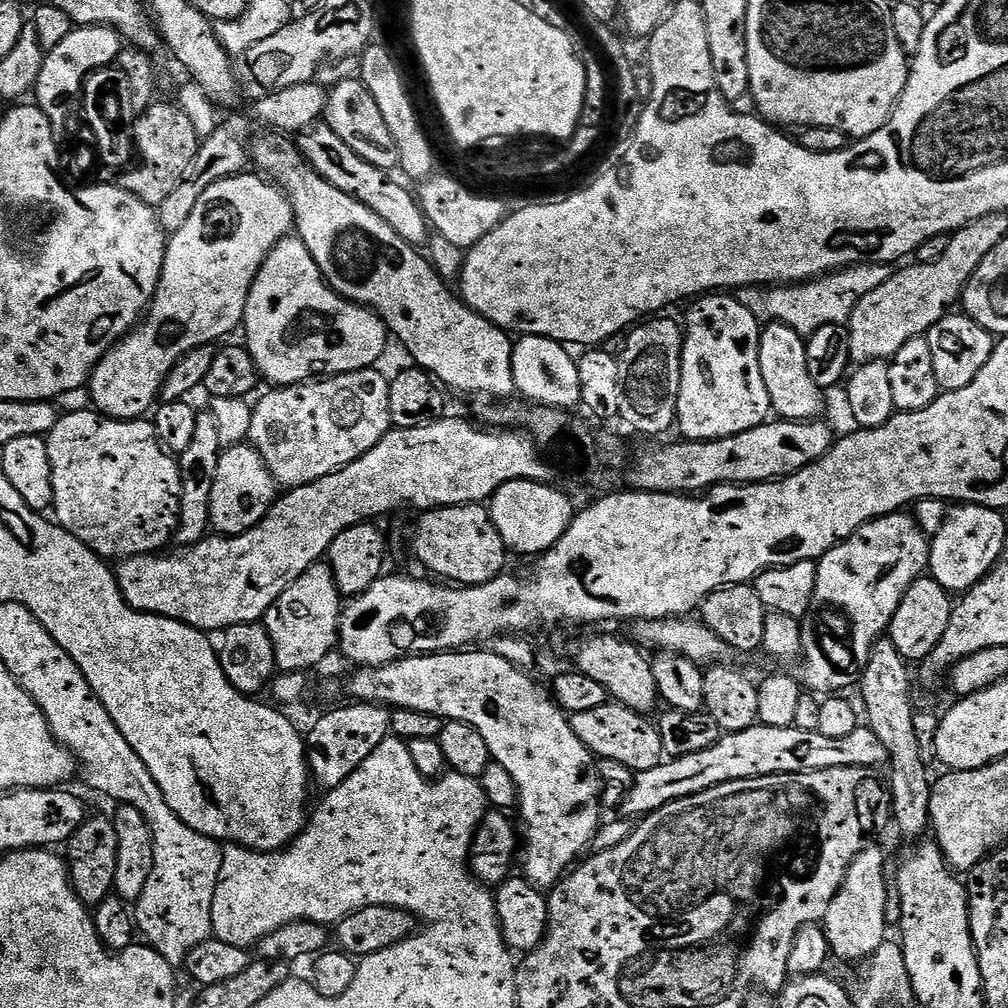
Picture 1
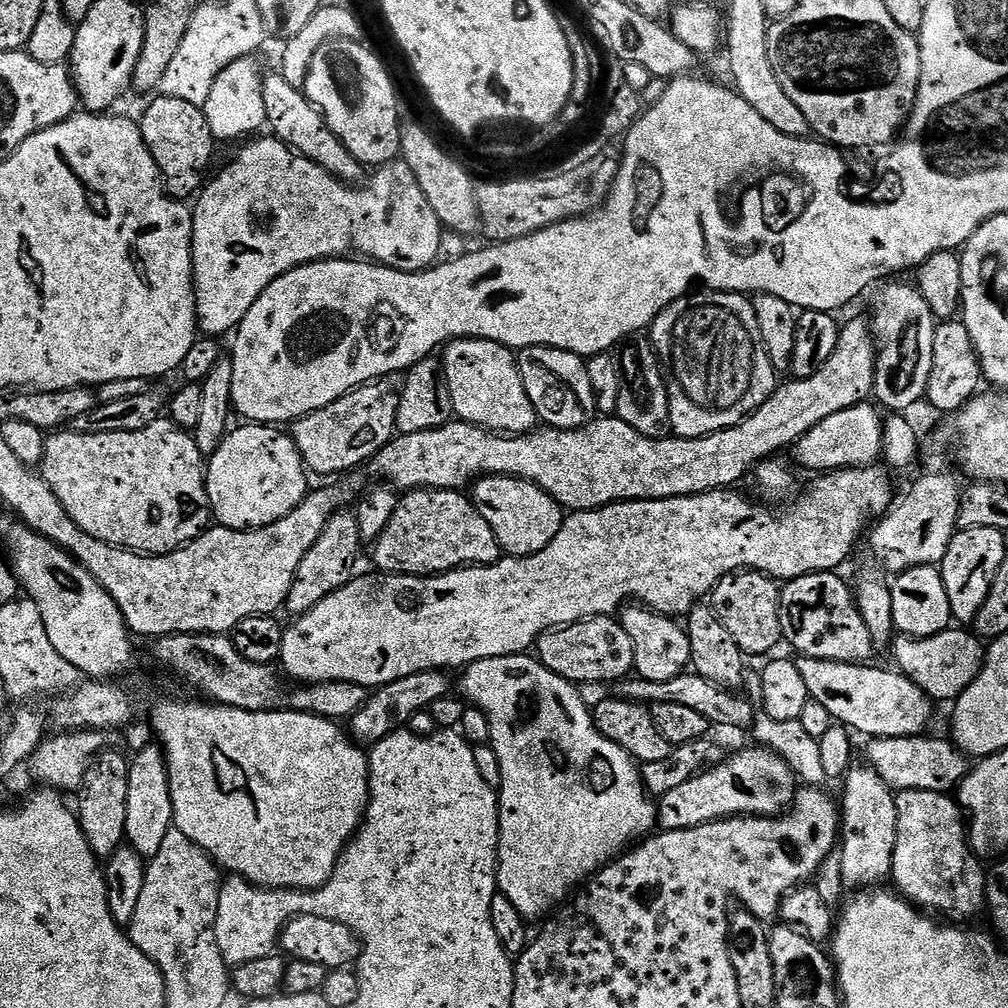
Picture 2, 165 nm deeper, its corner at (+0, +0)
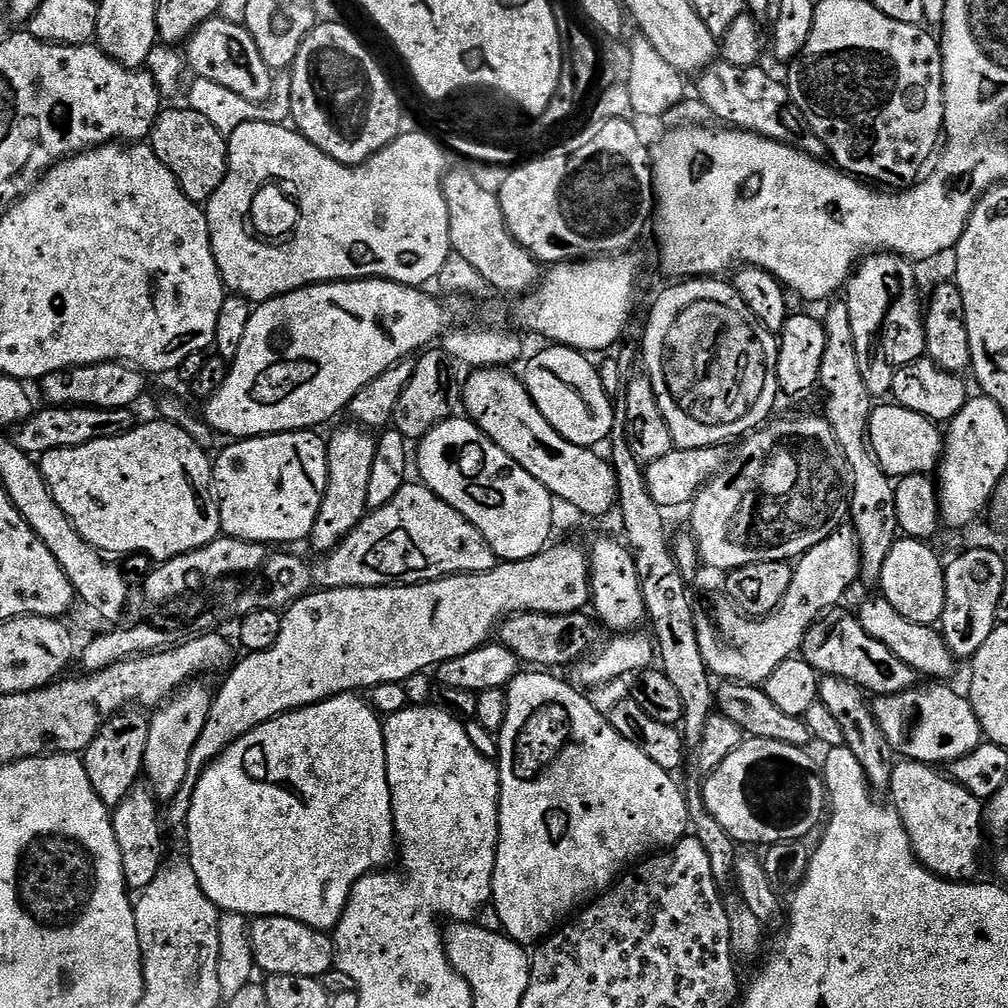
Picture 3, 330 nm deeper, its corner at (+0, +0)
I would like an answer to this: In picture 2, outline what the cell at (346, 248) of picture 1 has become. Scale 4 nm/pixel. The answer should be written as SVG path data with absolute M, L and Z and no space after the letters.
M453 340L442 352L446 382L450 386L453 413L463 423L476 424L501 434L523 434L537 427L538 417L522 382L520 362L513 349L489 340Z

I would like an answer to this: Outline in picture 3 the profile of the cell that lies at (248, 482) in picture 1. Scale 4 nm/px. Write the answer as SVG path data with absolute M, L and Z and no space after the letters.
M312 430L271 432L269 436L237 439L229 448L221 447L212 466L212 486L220 508L220 531L235 540L255 544L292 546L295 540L307 541L318 518L328 481L328 446L325 437Z

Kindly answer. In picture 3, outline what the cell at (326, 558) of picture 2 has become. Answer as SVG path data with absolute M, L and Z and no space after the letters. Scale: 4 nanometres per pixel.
M347 422L327 437L328 481L318 518L312 527L310 545L319 554L333 552L353 532L368 515L370 509L366 502L370 470L374 467L376 436L369 429L356 422Z

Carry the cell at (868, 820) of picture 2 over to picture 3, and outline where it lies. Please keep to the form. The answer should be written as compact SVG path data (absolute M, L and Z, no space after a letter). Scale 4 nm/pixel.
M826 676L820 681L818 699L826 706L826 710L830 710L830 714L834 714L834 718L838 718L838 723L842 725L844 747L852 751L854 758L858 758L858 762L862 762L862 770L866 770L869 784L873 789L887 790L898 763L898 754L886 740L882 726L876 721L864 689L849 680L843 680L837 676Z

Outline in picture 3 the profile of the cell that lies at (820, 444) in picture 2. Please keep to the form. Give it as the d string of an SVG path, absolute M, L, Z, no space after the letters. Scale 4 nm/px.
M888 402L877 403L868 417L868 442L882 470L893 478L931 473L944 455L944 432L936 429L939 428L937 421L927 420L895 402L884 403Z

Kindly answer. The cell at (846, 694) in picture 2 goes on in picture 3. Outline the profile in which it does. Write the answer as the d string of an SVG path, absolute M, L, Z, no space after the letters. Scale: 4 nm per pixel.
M936 682L933 688L917 687L910 692L899 692L889 696L877 696L871 701L872 712L876 721L882 726L886 740L890 746L905 760L917 760L933 766L951 766L958 758L970 754L982 742L980 723L974 714L972 704L963 691L955 692L952 688L944 688L943 683Z

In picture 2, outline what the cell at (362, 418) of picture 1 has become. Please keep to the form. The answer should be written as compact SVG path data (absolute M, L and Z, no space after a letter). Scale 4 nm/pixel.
M399 375L385 376L364 384L322 410L314 410L291 425L290 435L304 459L309 473L336 476L360 463L371 461L381 448L390 443L396 432L396 411L400 401Z

